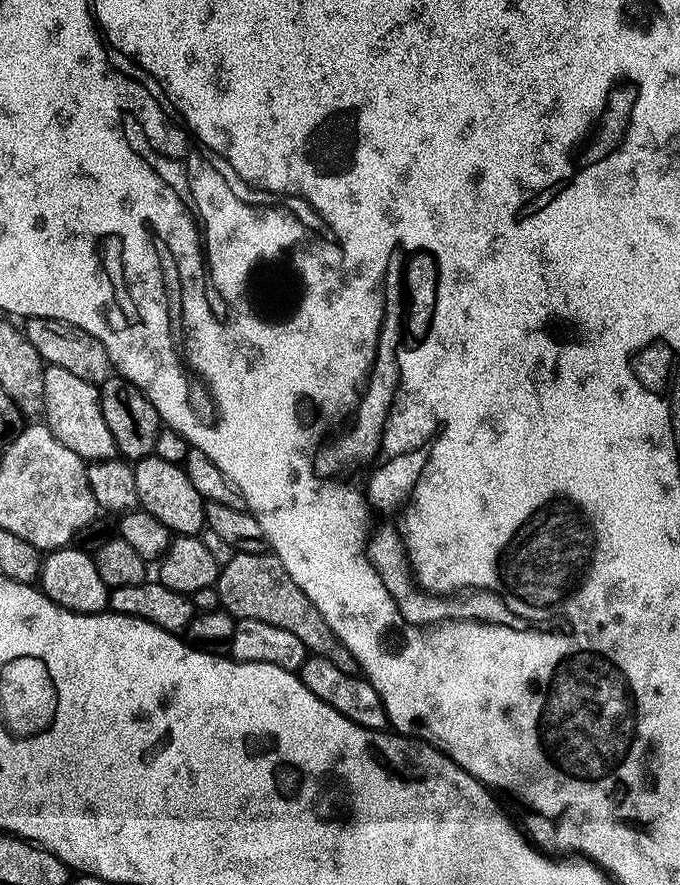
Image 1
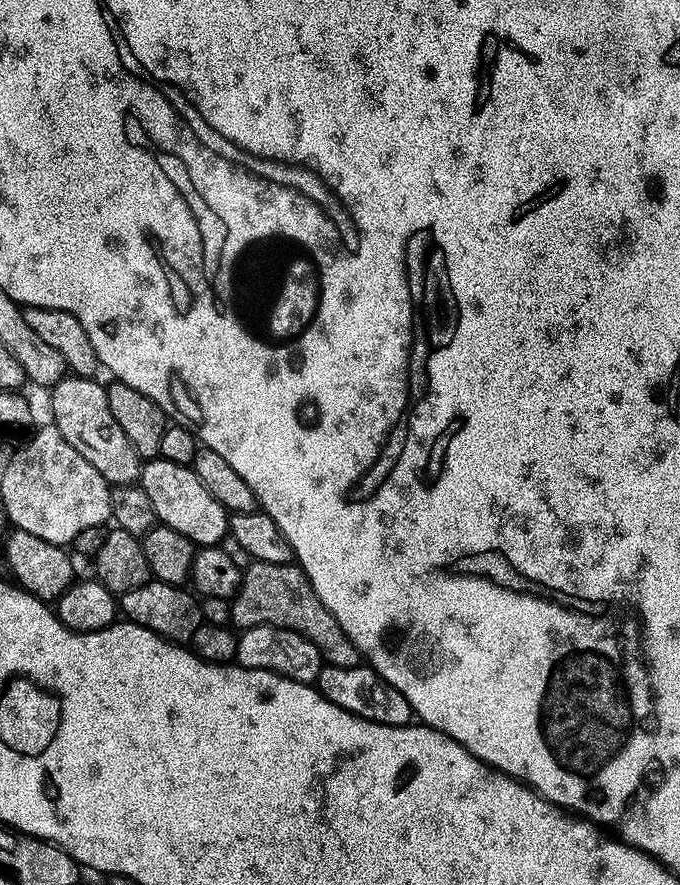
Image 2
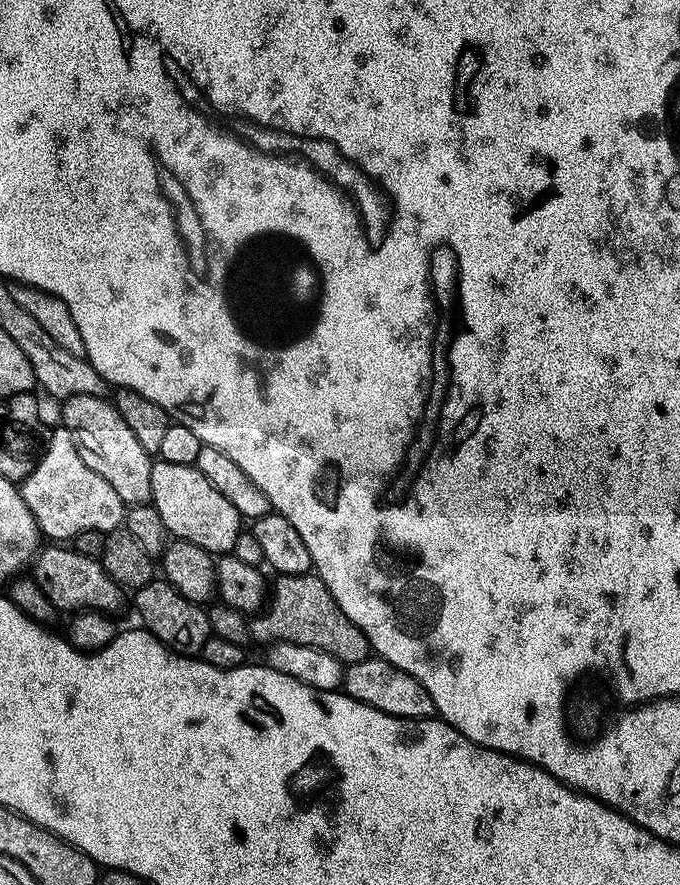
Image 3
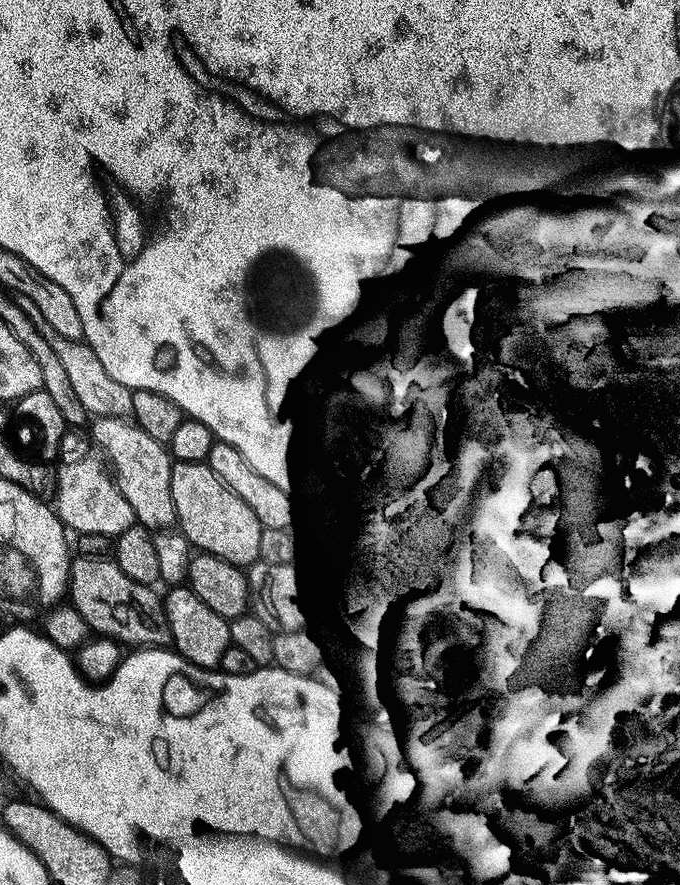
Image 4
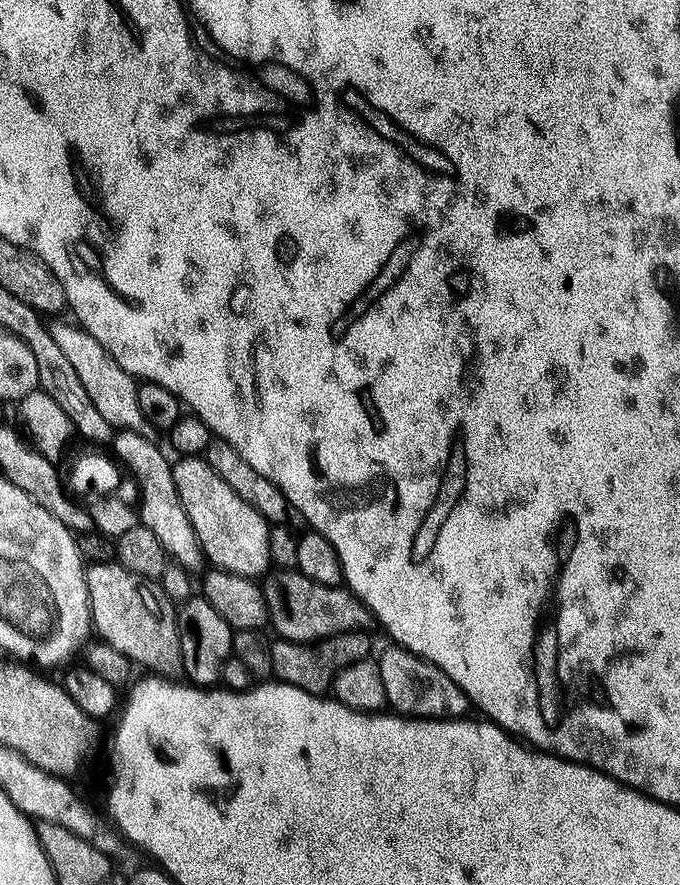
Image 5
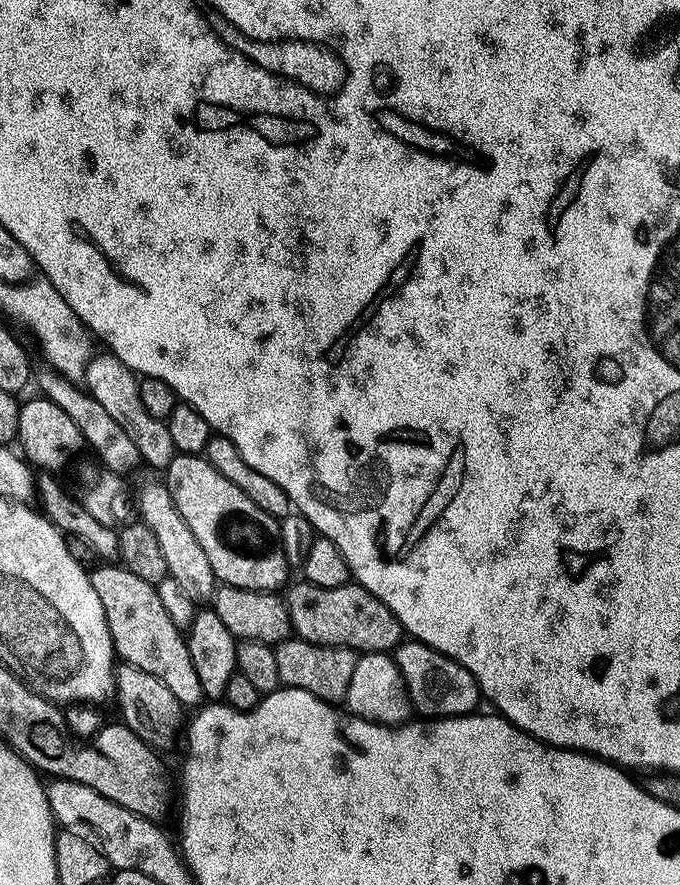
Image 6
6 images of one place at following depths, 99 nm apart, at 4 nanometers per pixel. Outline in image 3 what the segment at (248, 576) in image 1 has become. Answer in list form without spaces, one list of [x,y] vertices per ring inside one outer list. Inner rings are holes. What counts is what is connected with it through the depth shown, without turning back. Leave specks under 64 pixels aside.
[[[307,572],[293,576],[277,575],[275,579],[278,587],[288,589],[277,600],[269,599],[263,611],[251,617],[250,636],[253,641],[261,640],[264,646],[278,640],[294,642],[298,646],[314,646],[314,650],[326,650],[330,658],[338,658],[338,662],[345,666],[369,659],[372,647],[366,634],[342,614],[338,602],[334,602],[334,594],[326,590],[320,576]]]

